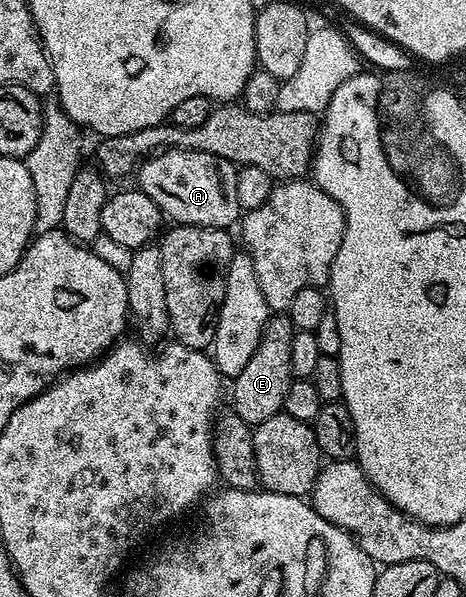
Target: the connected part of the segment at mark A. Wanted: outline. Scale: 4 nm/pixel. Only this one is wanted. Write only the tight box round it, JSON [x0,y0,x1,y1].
[136,148,243,229]

